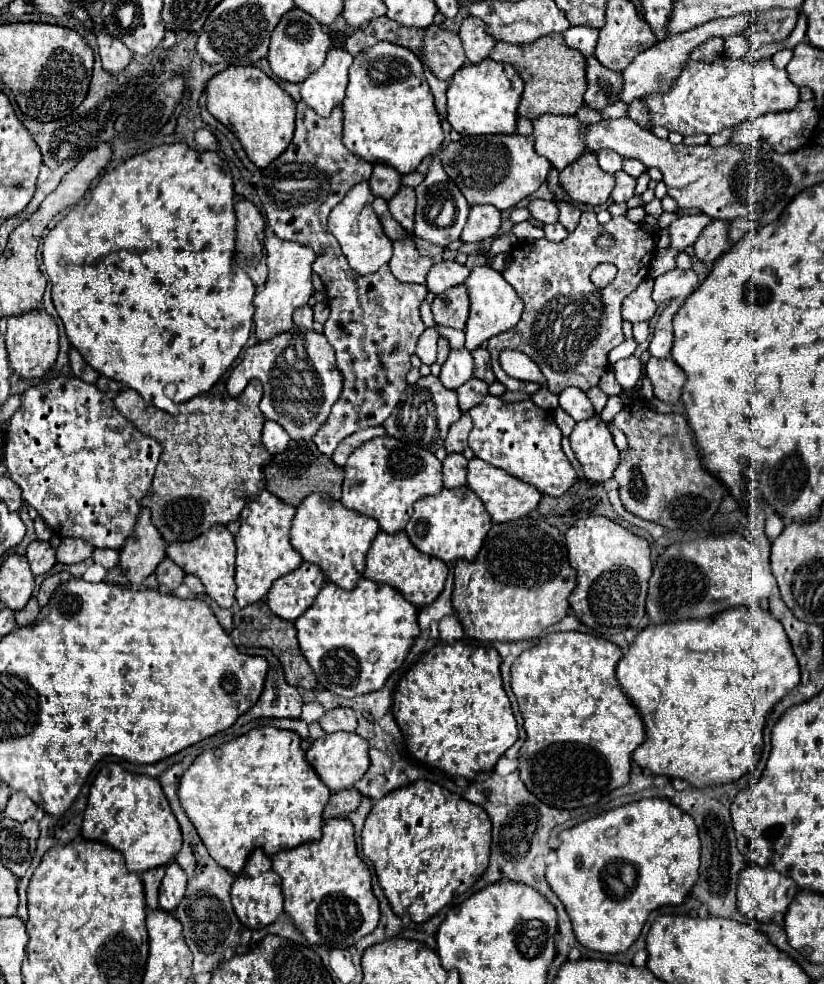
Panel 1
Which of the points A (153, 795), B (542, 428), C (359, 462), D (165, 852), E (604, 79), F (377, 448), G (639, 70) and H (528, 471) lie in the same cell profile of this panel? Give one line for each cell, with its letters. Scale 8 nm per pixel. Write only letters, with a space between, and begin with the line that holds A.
A D
B H
C F
E
G

